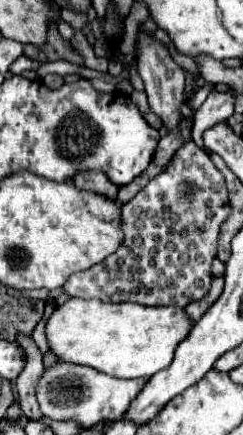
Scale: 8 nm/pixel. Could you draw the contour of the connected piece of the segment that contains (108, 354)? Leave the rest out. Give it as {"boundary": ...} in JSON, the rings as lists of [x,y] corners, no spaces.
{"boundary":[[[68,298],[46,320],[46,340],[58,362],[96,368],[114,378],[150,378],[166,368],[180,340],[188,336],[192,322],[176,306],[140,306],[134,302],[102,302]]]}

